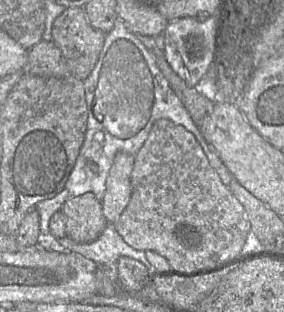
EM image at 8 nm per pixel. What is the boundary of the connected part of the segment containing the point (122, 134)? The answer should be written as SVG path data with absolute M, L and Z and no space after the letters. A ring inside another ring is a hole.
M117 18L112 30L105 34L104 45L97 63L90 75L83 81L83 85L87 105L85 138L64 188L54 197L42 200L34 207L39 214L40 223L37 245L46 250L78 253L85 259L101 264L116 263L120 257L127 256L142 262L150 274L155 269L148 262L145 251L130 247L116 231L114 224L107 224L102 234L93 242L79 244L67 236L63 238L52 236L49 229L50 218L55 212L61 210L69 197L91 192L101 201L116 153L125 152L136 156L147 140L154 123L160 119L171 120L195 136L210 165L226 186L229 185L233 176L205 140L200 128L193 122L189 112L171 89L167 79L158 68L152 52L128 30L121 19Z

